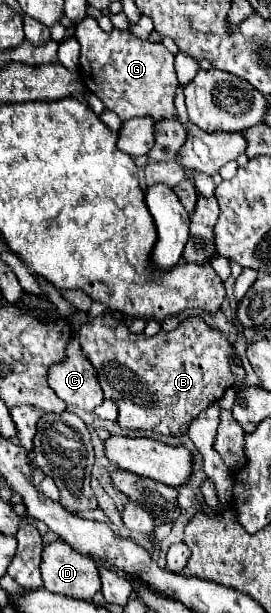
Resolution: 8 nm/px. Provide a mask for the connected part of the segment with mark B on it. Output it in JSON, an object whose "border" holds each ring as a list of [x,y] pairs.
{"border":[[[104,314],[104,316],[88,318],[88,322],[80,326],[78,340],[98,372],[98,382],[104,390],[104,398],[112,398],[118,404],[118,424],[122,428],[152,430],[166,436],[186,434],[190,422],[202,410],[218,402],[224,390],[234,384],[232,364],[242,364],[228,336],[208,326],[200,316],[186,318],[172,332],[160,330],[154,336],[144,336],[144,334],[132,334],[124,322],[118,322],[116,318]]]}

